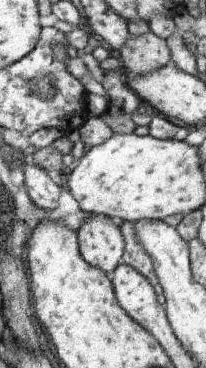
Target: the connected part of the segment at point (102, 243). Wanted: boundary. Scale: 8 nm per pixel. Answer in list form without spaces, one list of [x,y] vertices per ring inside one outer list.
[[[90,215],[77,231],[79,250],[86,263],[111,275],[122,263],[125,241],[120,222],[104,215]]]

